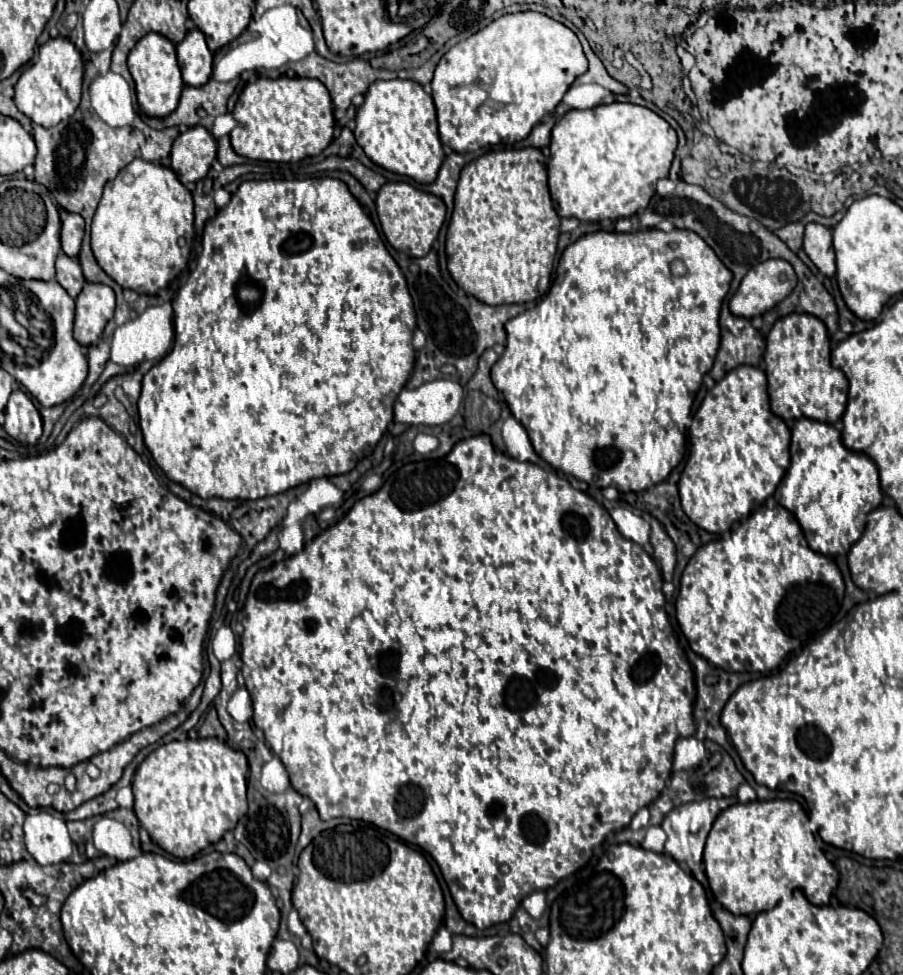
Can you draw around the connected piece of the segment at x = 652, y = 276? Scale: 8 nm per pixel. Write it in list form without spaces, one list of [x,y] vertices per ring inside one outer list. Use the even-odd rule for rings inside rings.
[[[643,230],[643,232],[591,232],[591,234],[585,234],[581,236],[579,240],[575,240],[573,244],[569,244],[565,248],[565,252],[561,254],[561,260],[559,260],[557,266],[557,278],[551,286],[551,290],[547,292],[545,300],[537,302],[537,306],[517,314],[515,318],[511,318],[507,324],[505,324],[505,332],[507,332],[507,342],[505,342],[505,352],[503,356],[495,362],[495,366],[491,368],[491,380],[495,384],[495,388],[499,392],[503,392],[507,404],[509,404],[509,410],[511,414],[525,426],[529,438],[531,438],[531,444],[535,448],[535,452],[549,464],[553,466],[555,470],[561,470],[565,474],[571,474],[575,476],[577,480],[583,480],[583,482],[589,482],[589,484],[595,484],[599,488],[605,488],[605,486],[615,486],[619,492],[641,492],[641,490],[647,490],[659,482],[663,482],[669,472],[683,460],[683,454],[685,454],[685,432],[687,432],[687,426],[691,424],[691,406],[693,406],[693,398],[703,382],[703,376],[711,370],[713,366],[713,360],[715,360],[715,354],[719,350],[719,340],[721,340],[721,328],[719,328],[719,310],[721,310],[721,304],[723,304],[723,298],[726,298],[733,275],[731,270],[727,270],[727,266],[723,266],[723,262],[719,262],[719,256],[707,246],[707,242],[703,242],[703,238],[699,238],[699,234],[691,232],[691,230],[671,230],[671,232],[663,232],[663,230]],[[673,260],[681,260],[685,266],[687,266],[687,272],[683,276],[673,276],[671,274],[671,262]]]

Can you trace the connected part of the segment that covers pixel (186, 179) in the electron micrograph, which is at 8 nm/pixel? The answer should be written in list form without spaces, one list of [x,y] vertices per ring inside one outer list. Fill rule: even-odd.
[[[191,126],[185,134],[179,134],[177,140],[173,142],[173,150],[171,150],[171,168],[177,174],[181,184],[189,184],[189,182],[197,182],[201,178],[205,178],[205,174],[209,172],[213,160],[217,156],[217,142],[211,136],[211,132],[203,126]]]

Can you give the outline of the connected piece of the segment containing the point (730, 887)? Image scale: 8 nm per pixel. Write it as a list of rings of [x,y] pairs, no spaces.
[[[755,800],[747,804],[733,804],[723,810],[709,832],[703,852],[705,872],[717,902],[721,902],[729,912],[749,916],[752,928],[759,912],[773,910],[781,900],[791,898],[795,890],[801,890],[811,904],[827,904],[839,882],[839,872],[825,858],[823,850],[815,842],[815,836],[807,832],[807,820],[809,818],[797,800]]]

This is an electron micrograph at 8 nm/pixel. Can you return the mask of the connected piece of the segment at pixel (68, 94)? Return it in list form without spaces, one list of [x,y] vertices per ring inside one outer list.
[[[67,36],[47,40],[39,48],[39,60],[25,68],[19,82],[15,84],[15,106],[19,106],[19,110],[27,114],[35,124],[45,128],[59,124],[79,108],[83,90],[83,66],[83,54]]]

